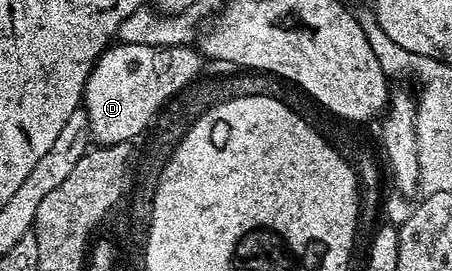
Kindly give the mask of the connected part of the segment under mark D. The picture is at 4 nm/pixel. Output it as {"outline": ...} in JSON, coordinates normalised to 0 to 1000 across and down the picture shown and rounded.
{"outline":[[[423,162],[354,177],[241,166],[186,310],[181,399],[195,432],[201,517],[221,535],[261,535],[292,528],[308,491],[325,494],[363,387],[445,280],[442,225],[445,199]]]}

